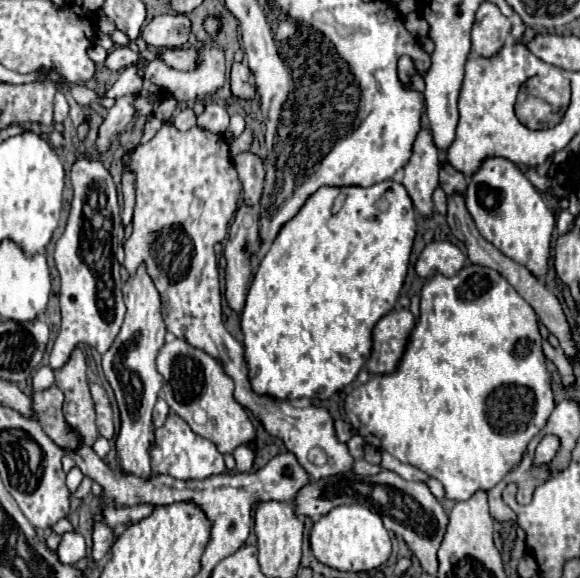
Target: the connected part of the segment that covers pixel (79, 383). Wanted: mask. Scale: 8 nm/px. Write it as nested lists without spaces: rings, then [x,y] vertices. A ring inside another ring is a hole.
[[[76,348],[70,360],[62,368],[54,370],[54,376],[56,376],[56,386],[66,396],[64,402],[66,424],[76,434],[80,434],[82,444],[92,446],[98,436],[98,430],[94,424],[94,402],[88,390],[84,354]]]

